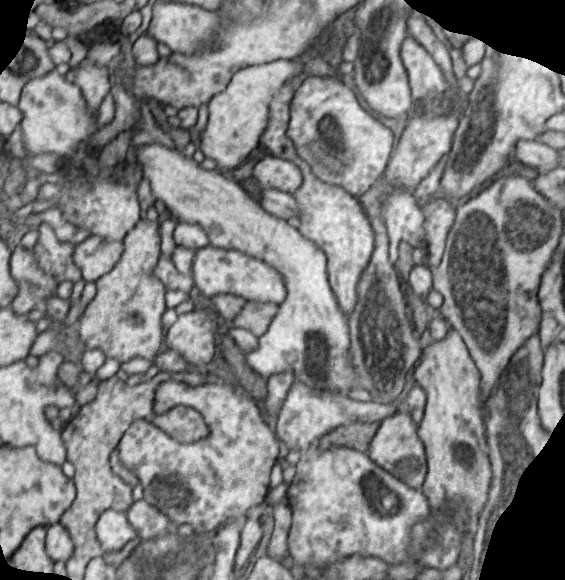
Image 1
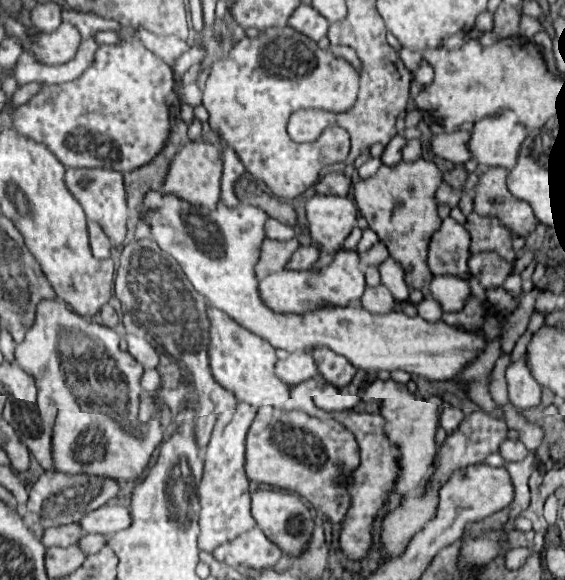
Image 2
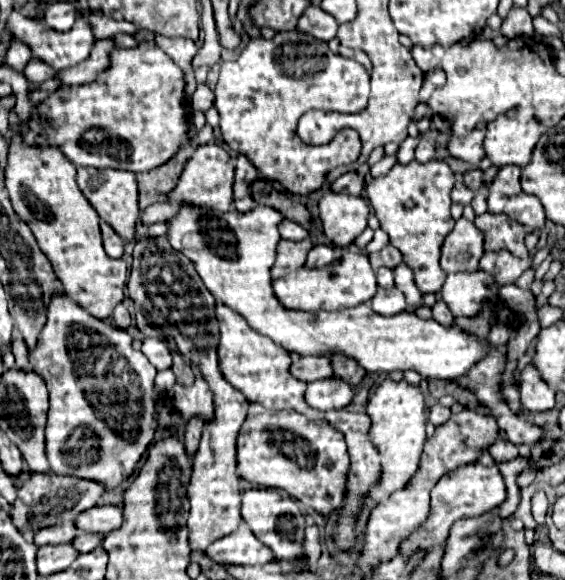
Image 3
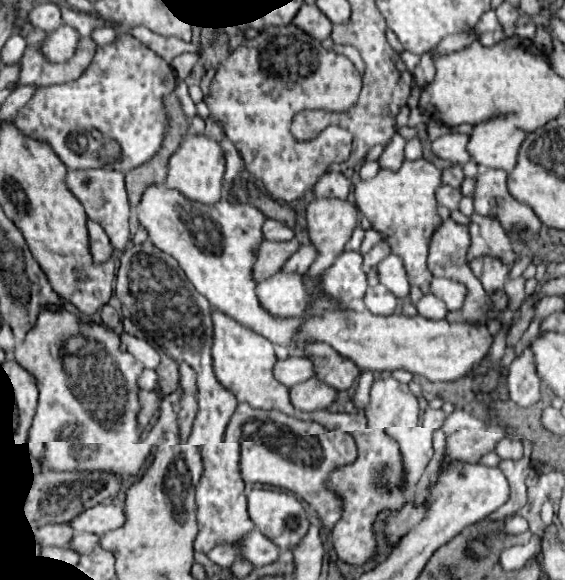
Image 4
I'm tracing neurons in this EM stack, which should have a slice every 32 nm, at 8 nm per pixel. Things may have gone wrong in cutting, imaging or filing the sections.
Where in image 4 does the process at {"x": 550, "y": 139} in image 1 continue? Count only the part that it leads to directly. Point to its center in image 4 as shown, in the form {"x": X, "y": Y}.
{"x": 83, "y": 543}

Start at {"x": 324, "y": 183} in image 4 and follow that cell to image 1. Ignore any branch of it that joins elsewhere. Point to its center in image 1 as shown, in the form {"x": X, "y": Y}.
{"x": 170, "y": 360}

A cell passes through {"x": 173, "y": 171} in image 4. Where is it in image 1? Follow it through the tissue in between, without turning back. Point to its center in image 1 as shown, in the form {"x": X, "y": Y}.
{"x": 306, "y": 413}

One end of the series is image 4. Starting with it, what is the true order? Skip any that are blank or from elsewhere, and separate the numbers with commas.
4, 2, 3, 1

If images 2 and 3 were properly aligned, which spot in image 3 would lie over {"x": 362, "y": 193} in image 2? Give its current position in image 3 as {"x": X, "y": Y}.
{"x": 373, "y": 194}

